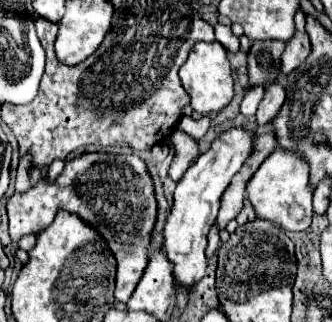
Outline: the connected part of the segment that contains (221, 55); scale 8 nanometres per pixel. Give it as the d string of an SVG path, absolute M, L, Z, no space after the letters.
M218 41L196 43L192 47L186 63L180 67L180 79L182 79L182 87L190 95L192 109L200 115L212 115L212 113L222 111L234 97L234 81L232 81L232 69L230 69L228 53Z

